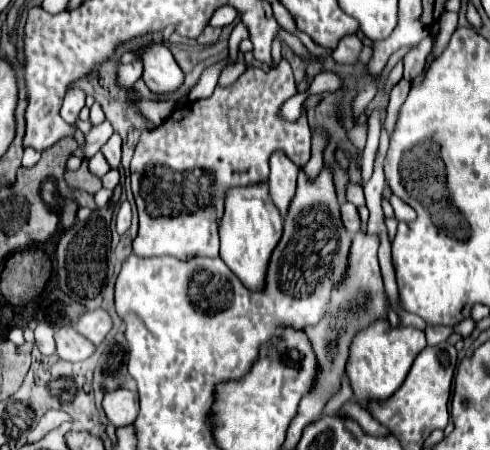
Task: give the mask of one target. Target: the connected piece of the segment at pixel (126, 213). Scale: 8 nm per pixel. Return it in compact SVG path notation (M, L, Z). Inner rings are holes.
M125 201L125 203L121 203L119 213L117 213L117 231L119 231L119 235L123 235L129 229L129 225L131 225L131 205Z

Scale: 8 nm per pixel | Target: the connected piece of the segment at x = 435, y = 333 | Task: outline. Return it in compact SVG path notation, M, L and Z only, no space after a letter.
M427 325L427 345L439 345L443 341L449 339L449 335L453 333L453 327L429 327Z

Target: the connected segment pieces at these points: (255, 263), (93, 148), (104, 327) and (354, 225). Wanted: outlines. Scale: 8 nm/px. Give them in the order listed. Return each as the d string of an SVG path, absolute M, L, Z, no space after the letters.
M265 183L235 187L227 191L225 215L219 227L221 259L251 291L261 291L261 287L265 287L267 263L273 247L277 247L277 239L281 239L281 223L283 219L277 207L273 207L269 201L269 189Z
M103 121L101 125L93 127L89 133L85 133L85 147L83 147L83 159L91 159L113 135L113 127L109 121Z
M103 309L85 311L85 313L79 317L75 329L77 329L81 335L85 335L93 345L99 345L99 343L105 339L105 335L109 333L109 329L111 329L111 317L109 317Z
M343 203L341 205L341 221L345 223L345 229L349 233L359 231L359 213L357 213L357 207L353 203Z

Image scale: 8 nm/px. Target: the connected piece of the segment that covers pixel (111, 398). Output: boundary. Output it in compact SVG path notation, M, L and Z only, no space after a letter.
M117 389L117 391L107 393L103 397L103 411L115 427L133 423L139 413L137 393L129 391L129 389Z

